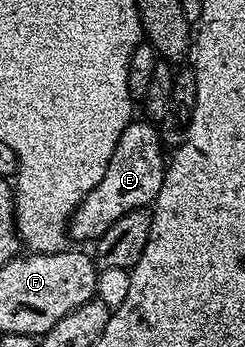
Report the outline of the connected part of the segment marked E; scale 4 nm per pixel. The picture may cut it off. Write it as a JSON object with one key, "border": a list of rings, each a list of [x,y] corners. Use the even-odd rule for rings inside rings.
{"border":[[[134,119],[119,135],[119,143],[115,143],[115,155],[111,155],[111,163],[107,163],[107,171],[103,171],[103,179],[86,197],[77,204],[73,218],[69,221],[68,236],[77,241],[96,242],[115,223],[115,219],[123,219],[127,211],[135,211],[152,206],[159,195],[159,187],[163,187],[163,179],[167,168],[167,153],[161,144],[161,130],[148,119]]]}

